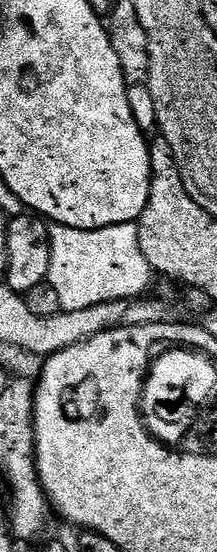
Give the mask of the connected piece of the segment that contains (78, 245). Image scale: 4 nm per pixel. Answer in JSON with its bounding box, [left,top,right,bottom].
[49,222,152,311]

